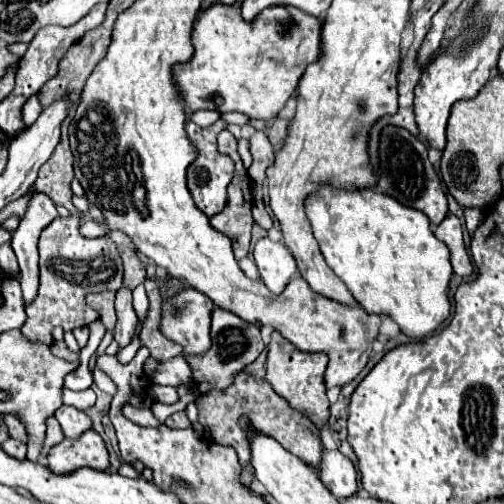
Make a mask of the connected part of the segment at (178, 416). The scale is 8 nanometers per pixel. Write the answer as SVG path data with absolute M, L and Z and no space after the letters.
M178 411L166 419L166 425L174 427L174 429L186 429L186 427L190 427L190 421L188 421L184 411Z

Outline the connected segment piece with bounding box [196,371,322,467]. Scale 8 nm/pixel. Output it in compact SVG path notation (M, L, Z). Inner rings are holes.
M238 373L234 383L224 389L224 391L208 391L204 395L200 395L196 399L196 407L200 411L200 423L206 429L208 439L220 443L220 445L232 445L240 457L242 467L250 461L248 459L248 439L244 435L244 431L238 427L238 417L240 415L248 415L252 425L258 431L264 431L266 435L272 435L276 441L280 441L280 445L288 451L292 451L294 455L298 455L304 463L308 465L318 465L320 461L320 433L314 427L314 423L310 419L306 419L304 415L300 415L298 411L292 411L288 407L288 403L276 395L276 391L270 387L268 381L264 379L256 379L248 373Z

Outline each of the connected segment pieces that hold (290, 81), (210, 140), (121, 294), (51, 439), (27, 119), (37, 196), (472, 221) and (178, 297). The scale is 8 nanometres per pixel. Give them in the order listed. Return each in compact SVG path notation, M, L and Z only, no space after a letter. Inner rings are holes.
M212 3L208 7L202 7L196 15L194 27L192 27L192 45L194 55L184 61L176 63L172 67L174 85L180 93L180 99L184 107L194 113L198 109L216 109L222 113L238 111L244 115L250 115L252 119L274 119L280 109L286 105L288 97L296 91L298 79L302 77L306 65L310 65L320 51L320 19L312 15L302 15L302 19L292 17L290 9L284 5L272 5L260 15L256 15L252 21L244 21L240 15L242 3Z
M192 121L186 125L188 137L190 137L192 143L196 143L194 147L198 149L196 161L188 165L188 189L192 193L192 199L194 199L196 207L202 213L206 213L208 217L224 207L224 203L226 203L226 187L234 177L234 161L228 155L222 155L218 151L218 145L216 145L216 137L218 137L218 133L222 129L224 129L224 121L218 121L212 127L204 127L204 129L198 127Z
M124 285L116 291L116 315L118 315L118 323L114 329L114 339L120 343L120 347L126 347L128 341L132 339L138 319L132 307L132 289Z
M54 417L46 419L46 427L48 427L46 429L46 441L44 441L44 447L42 447L42 453L40 453L40 461L42 463L46 463L46 455L48 455L50 447L54 447L56 443L60 443L64 439L62 429L60 429L60 425L58 425L58 421Z
M32 95L26 103L24 103L24 107L22 107L22 119L24 119L24 123L30 127L36 119L38 119L38 115L42 113L42 107L40 107L40 101L38 101L38 97L36 95Z
M34 193L26 209L26 215L20 219L20 225L12 235L12 249L20 265L18 279L20 279L20 287L24 295L24 305L30 305L38 293L36 239L40 231L56 217L58 213L56 213L54 201L44 193Z
M464 209L464 217L466 217L466 227L472 235L472 231L478 227L480 219L484 217L484 209Z
M184 287L170 297L162 299L162 315L160 315L160 331L166 339L182 345L184 355L204 355L210 349L210 313L214 303L192 287Z

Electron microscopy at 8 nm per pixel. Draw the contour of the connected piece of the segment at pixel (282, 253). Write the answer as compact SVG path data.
M268 237L258 239L254 245L254 261L258 265L258 273L266 287L272 293L284 291L288 281L296 275L296 261L284 243L272 241Z

